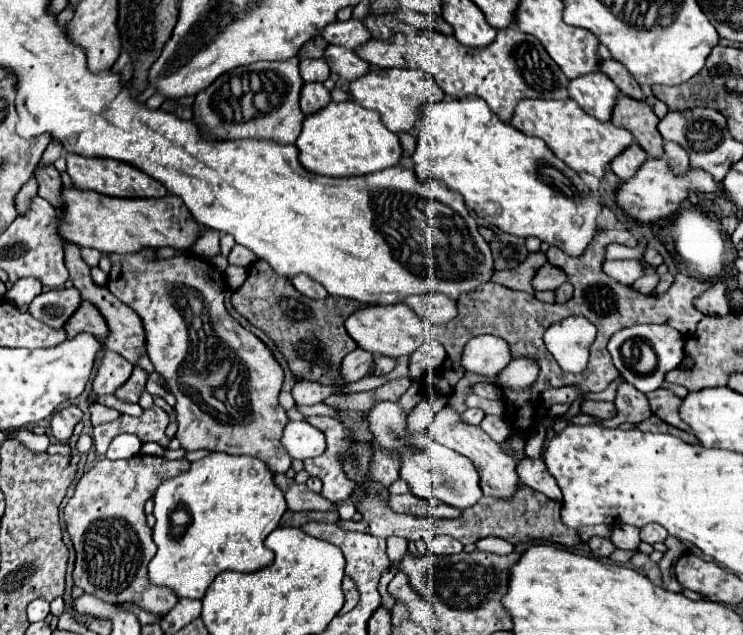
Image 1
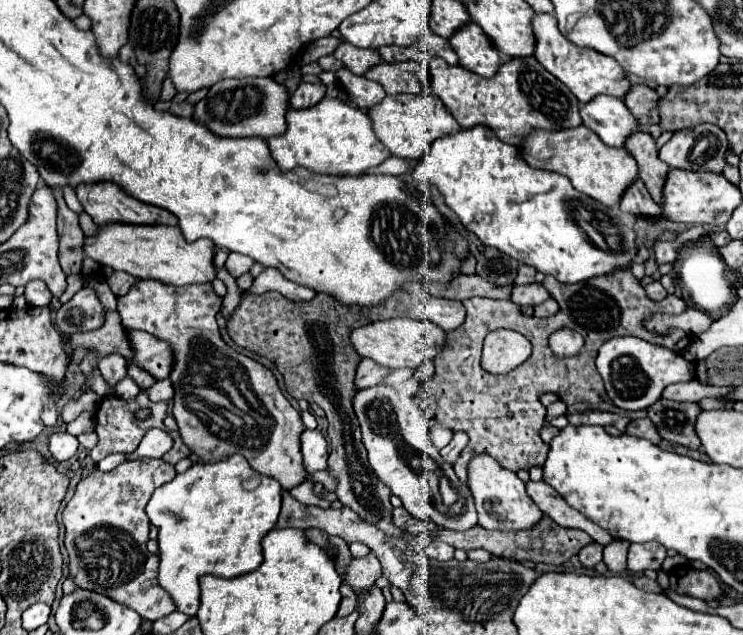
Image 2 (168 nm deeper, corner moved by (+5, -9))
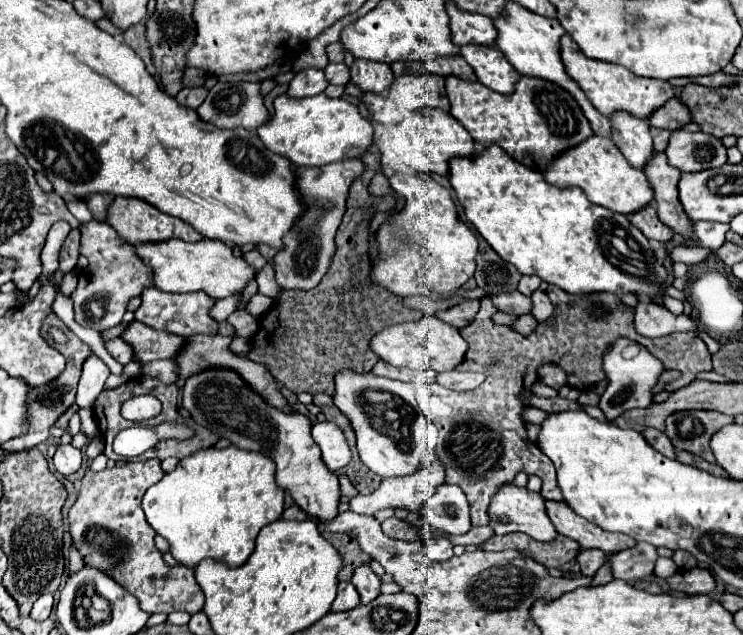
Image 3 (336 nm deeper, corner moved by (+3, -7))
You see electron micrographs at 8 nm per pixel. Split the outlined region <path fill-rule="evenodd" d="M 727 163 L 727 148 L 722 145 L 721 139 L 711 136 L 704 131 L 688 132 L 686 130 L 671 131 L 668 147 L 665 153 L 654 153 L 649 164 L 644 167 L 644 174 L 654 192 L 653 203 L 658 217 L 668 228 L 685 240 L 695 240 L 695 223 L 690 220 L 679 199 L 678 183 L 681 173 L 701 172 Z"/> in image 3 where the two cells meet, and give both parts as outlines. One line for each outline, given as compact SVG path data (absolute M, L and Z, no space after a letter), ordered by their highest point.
M671 131L665 155L668 165L681 173L701 172L727 163L727 148L721 139L704 131Z
M654 153L643 172L654 192L653 203L662 223L676 235L694 241L695 223L690 220L679 199L680 170L668 165L665 153Z

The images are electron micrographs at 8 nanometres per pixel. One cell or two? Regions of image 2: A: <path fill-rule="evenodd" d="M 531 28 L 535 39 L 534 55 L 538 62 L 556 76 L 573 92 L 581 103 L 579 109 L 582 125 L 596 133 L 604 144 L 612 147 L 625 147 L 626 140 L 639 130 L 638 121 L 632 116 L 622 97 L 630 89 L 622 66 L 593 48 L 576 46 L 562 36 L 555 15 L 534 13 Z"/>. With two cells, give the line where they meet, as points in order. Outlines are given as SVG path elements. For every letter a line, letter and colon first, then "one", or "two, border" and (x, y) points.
A: two, border (620, 99), (600, 93), (581, 104)

